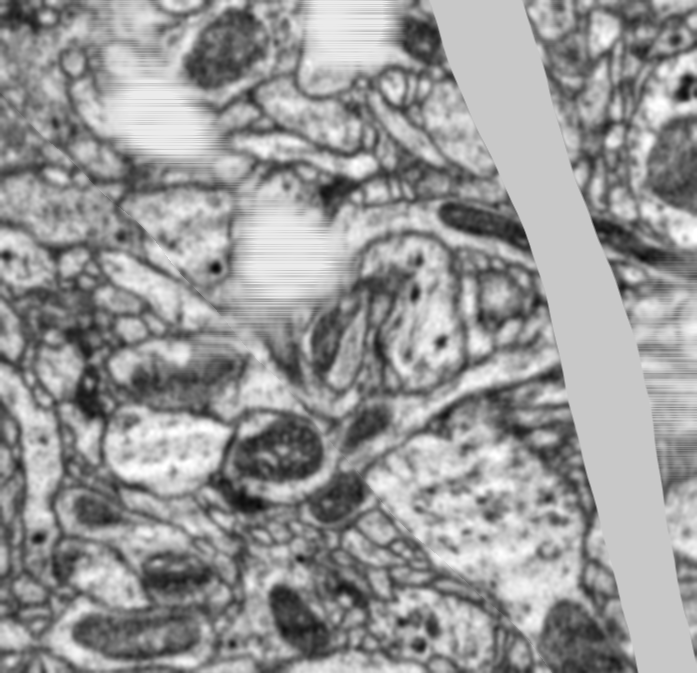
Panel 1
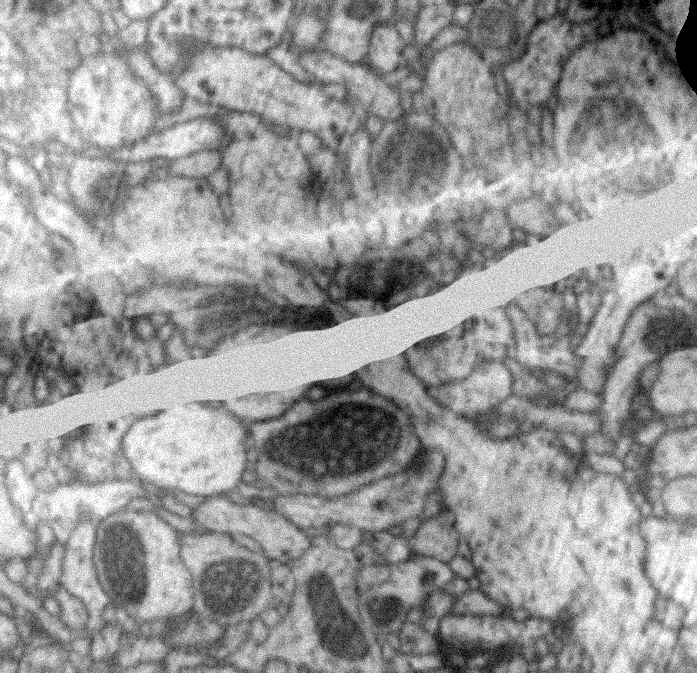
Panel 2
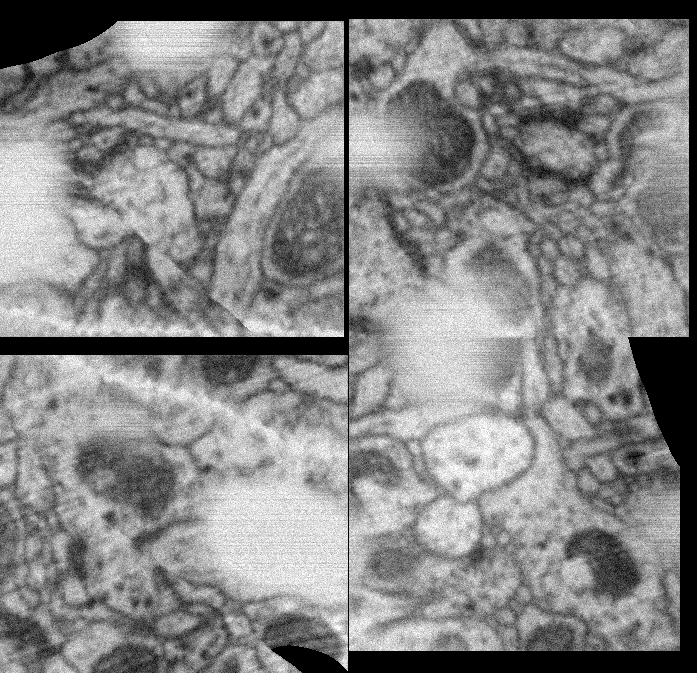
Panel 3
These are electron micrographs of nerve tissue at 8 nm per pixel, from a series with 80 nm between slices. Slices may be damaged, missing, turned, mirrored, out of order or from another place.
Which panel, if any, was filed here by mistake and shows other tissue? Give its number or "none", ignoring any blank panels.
none

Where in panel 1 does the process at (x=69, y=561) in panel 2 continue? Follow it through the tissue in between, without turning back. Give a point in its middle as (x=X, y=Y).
(x=42, y=451)

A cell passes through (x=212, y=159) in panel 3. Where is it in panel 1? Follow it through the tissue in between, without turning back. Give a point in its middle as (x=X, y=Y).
(x=375, y=527)

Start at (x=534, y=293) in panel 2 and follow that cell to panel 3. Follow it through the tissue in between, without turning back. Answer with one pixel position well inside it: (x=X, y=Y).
(x=552, y=147)

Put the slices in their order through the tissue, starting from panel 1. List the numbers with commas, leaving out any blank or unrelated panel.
1, 2, 3

